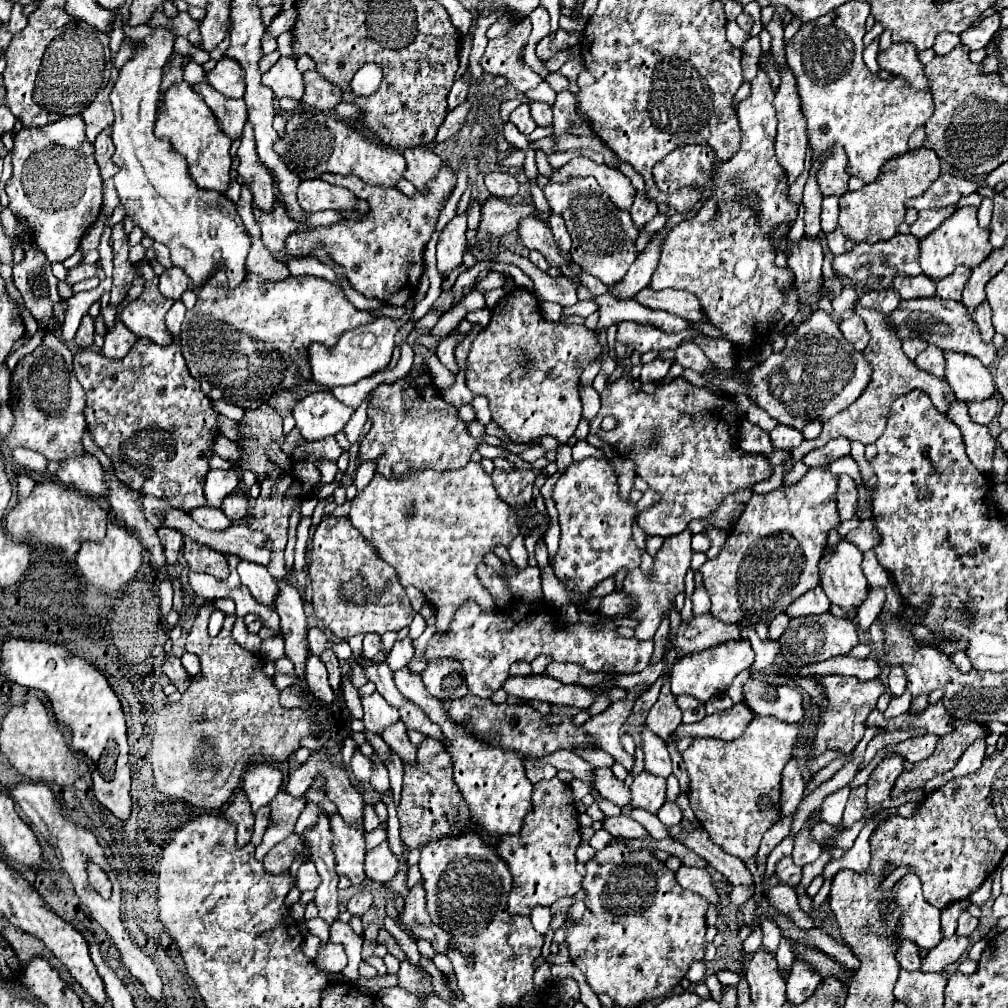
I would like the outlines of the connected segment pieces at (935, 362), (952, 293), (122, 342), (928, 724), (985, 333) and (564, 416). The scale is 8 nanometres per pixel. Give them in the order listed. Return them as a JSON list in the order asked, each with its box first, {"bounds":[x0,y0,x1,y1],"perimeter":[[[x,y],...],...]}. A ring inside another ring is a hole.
[{"bounds":[914,344,944,378],"perimeter":[[[932,344],[924,352],[920,352],[916,356],[914,364],[924,372],[930,372],[930,374],[934,374],[938,378],[944,378],[944,354],[942,354],[940,348],[936,348]]]},{"bounds":[936,266,972,300],"perimeter":[[[958,266],[950,276],[942,278],[936,282],[936,296],[942,300],[962,300],[962,290],[970,278],[972,270],[968,270],[966,266]]]},{"bounds":[102,322,138,360],"perimeter":[[[116,322],[116,328],[104,336],[102,354],[106,358],[120,360],[120,358],[124,358],[128,354],[128,350],[134,346],[136,340],[138,338],[132,332],[128,332],[128,328],[124,328],[124,324]]]},{"bounds":[892,701,952,737],"perimeter":[[[938,701],[934,706],[928,706],[926,712],[918,714],[918,716],[910,716],[910,714],[902,714],[892,718],[892,724],[896,724],[896,728],[921,728],[928,733],[938,734],[940,737],[952,732],[952,716],[947,712],[942,701]]]},{"bounds":[972,302,994,342],"perimeter":[[[982,302],[978,308],[976,308],[976,312],[972,314],[972,318],[976,318],[976,324],[978,324],[978,328],[980,328],[980,332],[982,332],[982,340],[984,342],[992,342],[992,336],[994,336],[994,326],[992,326],[992,310],[990,310],[990,306],[988,306],[988,302]]]},{"bounds":[466,288,602,444],"perimeter":[[[516,288],[498,302],[492,310],[488,328],[474,338],[466,358],[466,386],[472,394],[480,394],[490,400],[492,420],[510,436],[512,442],[554,436],[558,442],[566,444],[570,436],[574,436],[574,430],[582,418],[582,404],[578,396],[580,374],[596,356],[602,358],[602,346],[592,330],[586,330],[584,324],[566,326],[562,322],[546,322],[540,314],[536,296],[528,290]]]}]

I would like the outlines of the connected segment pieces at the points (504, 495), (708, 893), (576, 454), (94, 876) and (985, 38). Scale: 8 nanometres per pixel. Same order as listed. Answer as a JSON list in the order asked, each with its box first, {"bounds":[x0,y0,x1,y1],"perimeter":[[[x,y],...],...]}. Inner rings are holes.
[{"bounds":[492,468,536,508],"perimeter":[[[494,468],[492,480],[500,498],[512,508],[520,508],[532,500],[532,486],[536,480],[536,472],[530,470],[500,470]]]},{"bounds":[676,866,720,904],"perimeter":[[[682,866],[676,872],[676,880],[682,888],[688,888],[696,894],[700,894],[702,898],[706,898],[712,904],[720,902],[720,896],[716,892],[716,886],[712,882],[712,876],[706,868],[690,868],[690,866]]]},{"bounds":[572,440,604,462],"perimeter":[[[580,440],[580,442],[578,442],[574,448],[572,448],[573,461],[580,462],[580,460],[584,460],[584,458],[588,458],[588,456],[602,458],[602,456],[604,456],[604,452],[602,452],[602,450],[598,450],[598,448],[594,448],[594,446],[590,446],[588,442]]]},{"bounds":[87,862,112,898],"perimeter":[[[88,862],[87,874],[90,885],[96,888],[96,892],[98,892],[102,898],[110,898],[112,894],[112,883],[106,873],[98,865]]]},{"bounds":[960,14,1000,50],"perimeter":[[[992,14],[988,18],[984,18],[978,26],[974,28],[968,28],[960,34],[962,42],[970,48],[970,50],[980,50],[980,48],[986,48],[992,34],[1000,28],[1000,14]]]}]

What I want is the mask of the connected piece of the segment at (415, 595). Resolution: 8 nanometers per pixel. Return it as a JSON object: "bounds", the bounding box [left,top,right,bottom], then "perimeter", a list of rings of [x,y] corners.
{"bounds":[405,586,426,613],"perimeter":[[[408,586],[405,590],[413,610],[418,613],[422,605],[426,602],[425,596],[414,586]]]}

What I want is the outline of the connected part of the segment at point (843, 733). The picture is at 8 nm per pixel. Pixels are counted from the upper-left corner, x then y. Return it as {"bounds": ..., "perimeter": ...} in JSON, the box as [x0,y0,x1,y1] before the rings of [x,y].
{"bounds":[810,674,886,756],"perimeter":[[[830,674],[830,676],[822,676],[816,678],[816,682],[824,688],[824,696],[826,696],[826,708],[820,708],[818,716],[818,730],[812,738],[812,750],[810,756],[820,756],[826,750],[840,750],[842,754],[852,752],[852,748],[862,740],[864,730],[866,730],[866,720],[870,716],[870,712],[876,708],[878,698],[886,692],[884,684],[880,680],[868,680],[868,682],[860,682],[854,680],[852,676],[840,676],[840,674]]]}

